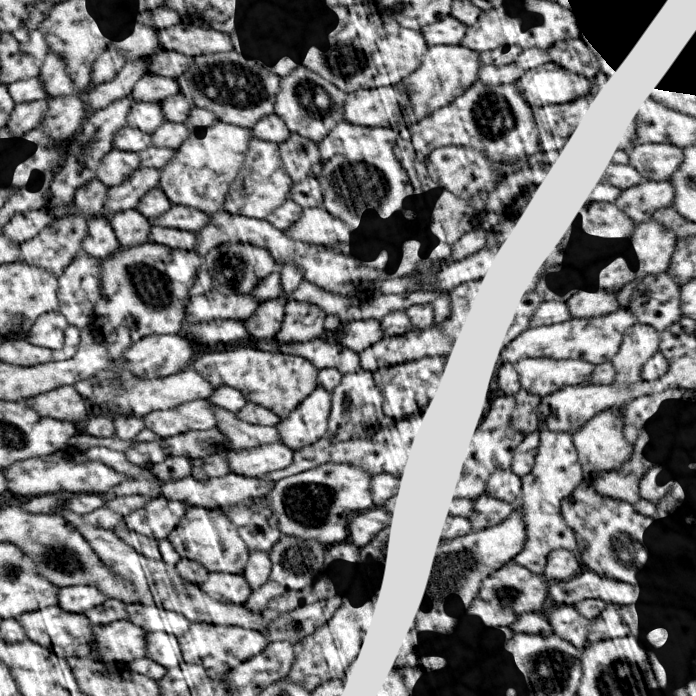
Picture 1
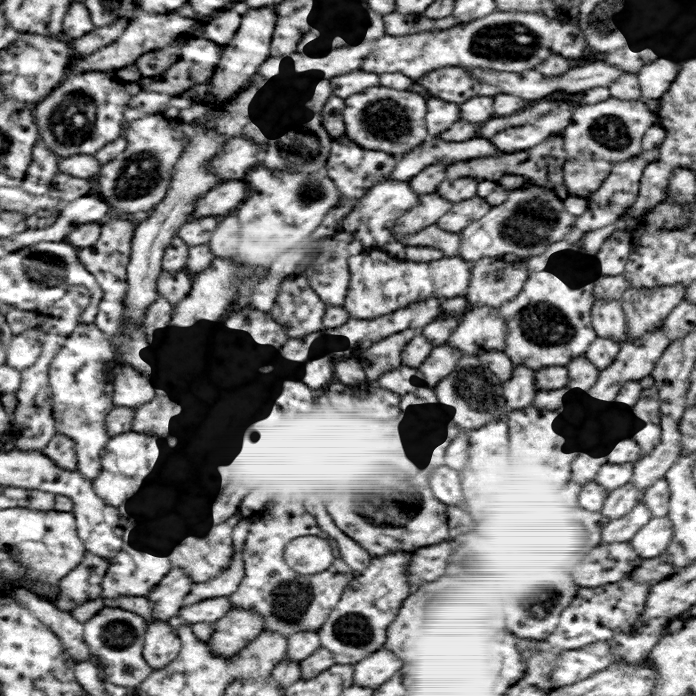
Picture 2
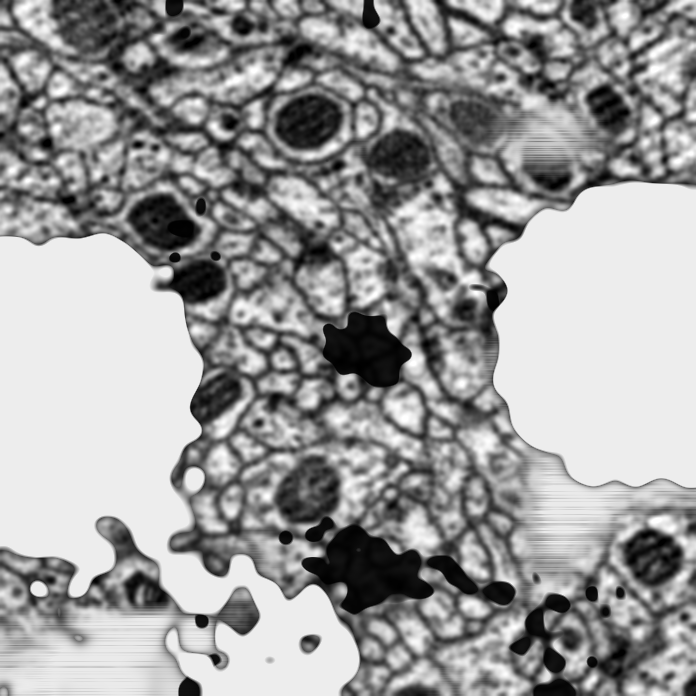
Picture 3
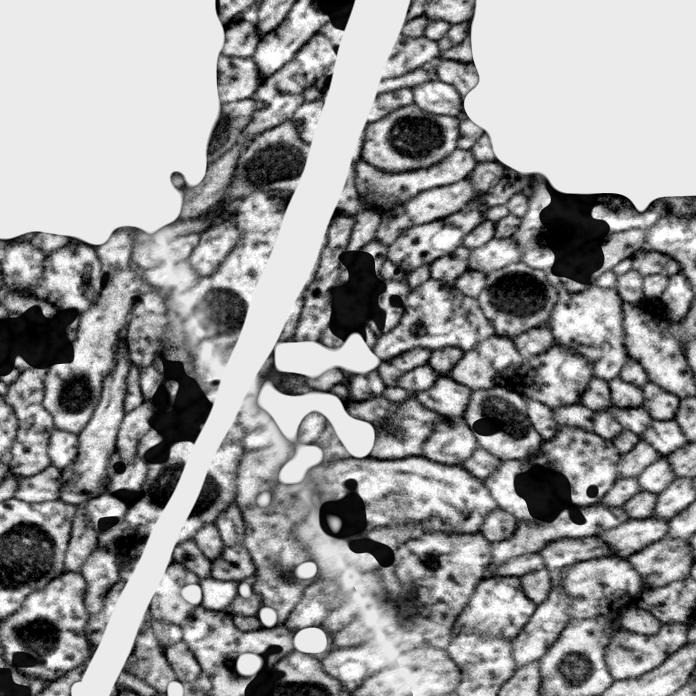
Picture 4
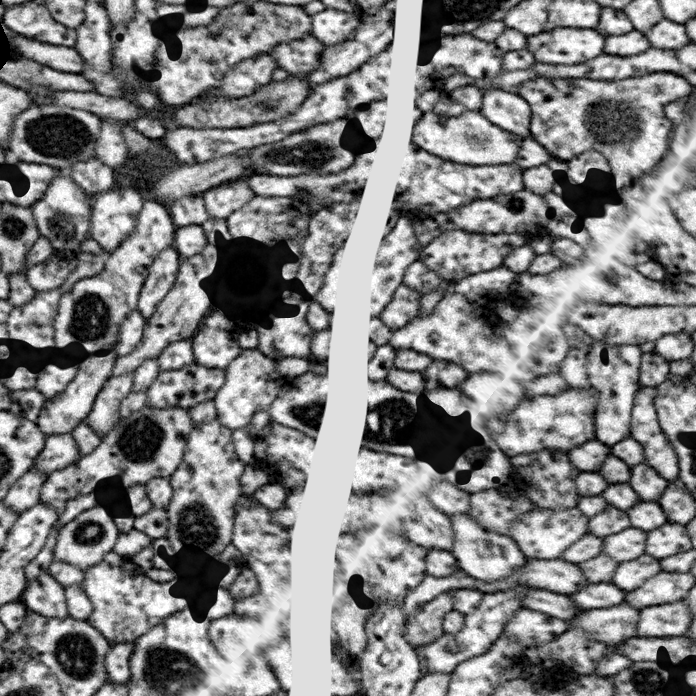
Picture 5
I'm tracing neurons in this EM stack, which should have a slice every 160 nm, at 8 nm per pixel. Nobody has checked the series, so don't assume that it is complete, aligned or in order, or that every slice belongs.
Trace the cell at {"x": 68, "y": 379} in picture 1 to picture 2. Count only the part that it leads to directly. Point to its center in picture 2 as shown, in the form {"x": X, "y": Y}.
{"x": 618, "y": 191}

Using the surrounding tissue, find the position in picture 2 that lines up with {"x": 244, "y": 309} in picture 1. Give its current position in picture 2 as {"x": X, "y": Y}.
{"x": 443, "y": 343}

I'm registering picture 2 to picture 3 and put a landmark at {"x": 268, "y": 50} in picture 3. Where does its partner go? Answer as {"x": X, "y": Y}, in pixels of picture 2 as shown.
{"x": 427, "y": 50}

